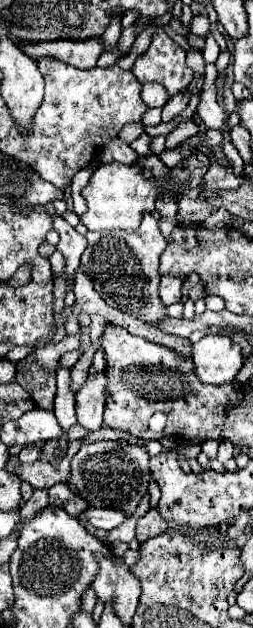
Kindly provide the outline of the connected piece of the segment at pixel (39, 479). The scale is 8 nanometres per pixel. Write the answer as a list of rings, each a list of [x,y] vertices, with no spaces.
[[[69,457],[59,463],[59,467],[53,467],[51,463],[35,461],[33,465],[21,465],[17,469],[19,479],[33,485],[33,489],[49,489],[57,483],[69,481]]]

